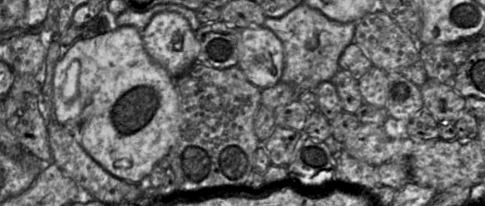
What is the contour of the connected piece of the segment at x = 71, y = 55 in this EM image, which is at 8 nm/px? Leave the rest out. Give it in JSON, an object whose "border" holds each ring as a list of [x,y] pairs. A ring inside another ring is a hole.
{"border":[[[123,26],[118,27],[114,31],[108,31],[73,42],[65,56],[58,60],[53,75],[53,119],[63,125],[83,149],[107,172],[118,179],[138,184],[150,175],[153,167],[162,158],[167,156],[171,148],[175,145],[181,128],[182,112],[175,79],[164,67],[148,55],[143,45],[141,32],[133,26]]]}

